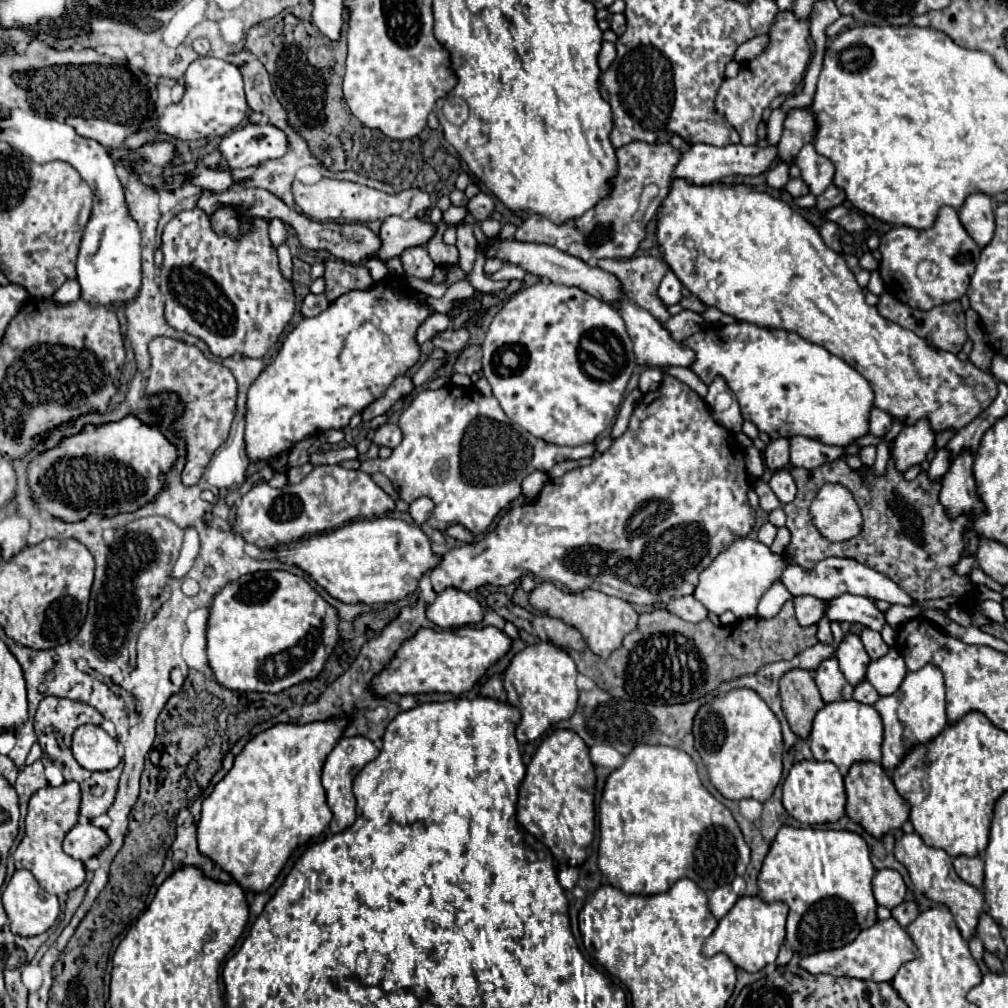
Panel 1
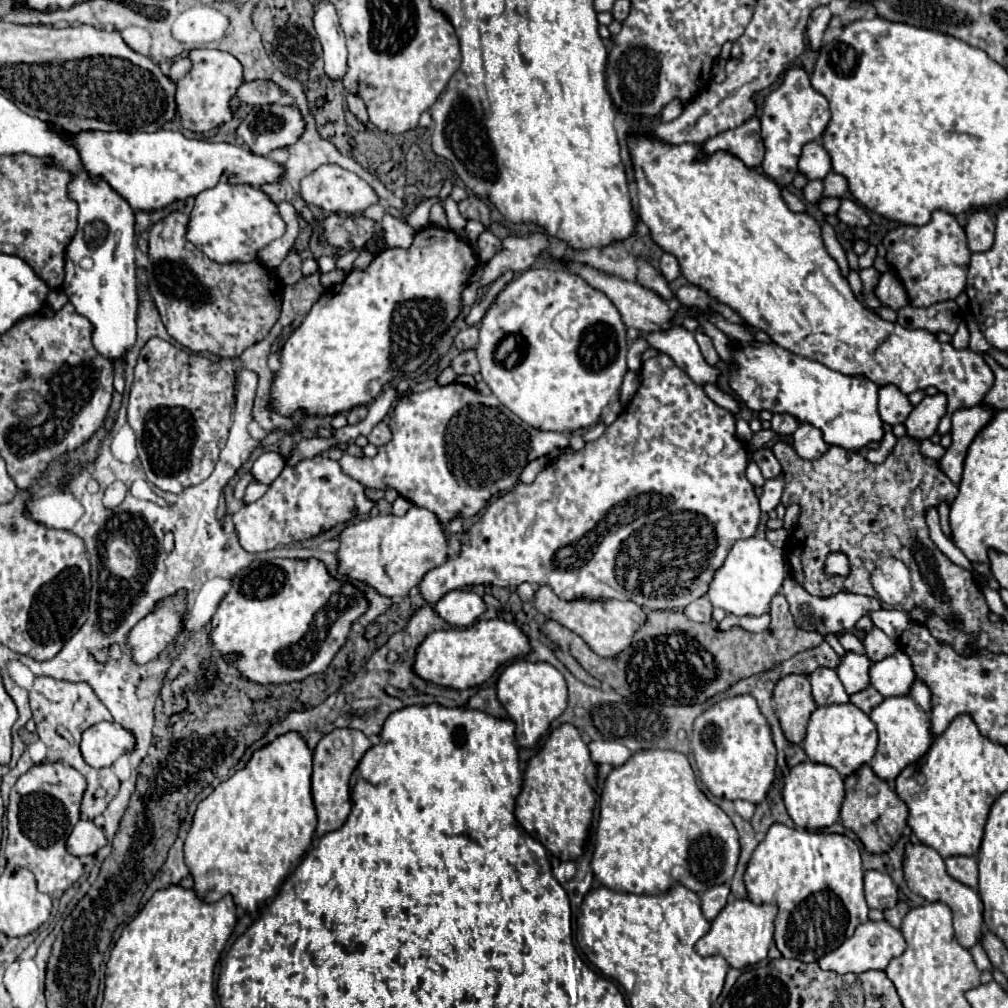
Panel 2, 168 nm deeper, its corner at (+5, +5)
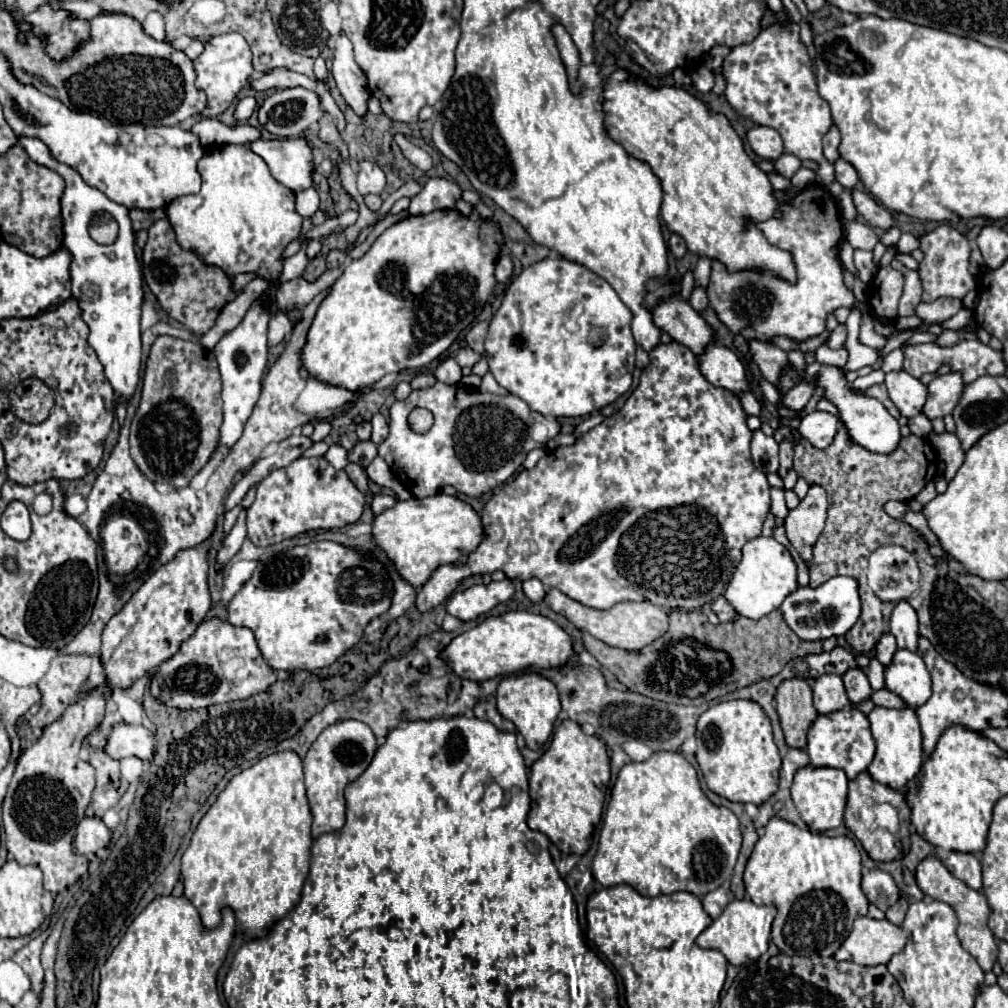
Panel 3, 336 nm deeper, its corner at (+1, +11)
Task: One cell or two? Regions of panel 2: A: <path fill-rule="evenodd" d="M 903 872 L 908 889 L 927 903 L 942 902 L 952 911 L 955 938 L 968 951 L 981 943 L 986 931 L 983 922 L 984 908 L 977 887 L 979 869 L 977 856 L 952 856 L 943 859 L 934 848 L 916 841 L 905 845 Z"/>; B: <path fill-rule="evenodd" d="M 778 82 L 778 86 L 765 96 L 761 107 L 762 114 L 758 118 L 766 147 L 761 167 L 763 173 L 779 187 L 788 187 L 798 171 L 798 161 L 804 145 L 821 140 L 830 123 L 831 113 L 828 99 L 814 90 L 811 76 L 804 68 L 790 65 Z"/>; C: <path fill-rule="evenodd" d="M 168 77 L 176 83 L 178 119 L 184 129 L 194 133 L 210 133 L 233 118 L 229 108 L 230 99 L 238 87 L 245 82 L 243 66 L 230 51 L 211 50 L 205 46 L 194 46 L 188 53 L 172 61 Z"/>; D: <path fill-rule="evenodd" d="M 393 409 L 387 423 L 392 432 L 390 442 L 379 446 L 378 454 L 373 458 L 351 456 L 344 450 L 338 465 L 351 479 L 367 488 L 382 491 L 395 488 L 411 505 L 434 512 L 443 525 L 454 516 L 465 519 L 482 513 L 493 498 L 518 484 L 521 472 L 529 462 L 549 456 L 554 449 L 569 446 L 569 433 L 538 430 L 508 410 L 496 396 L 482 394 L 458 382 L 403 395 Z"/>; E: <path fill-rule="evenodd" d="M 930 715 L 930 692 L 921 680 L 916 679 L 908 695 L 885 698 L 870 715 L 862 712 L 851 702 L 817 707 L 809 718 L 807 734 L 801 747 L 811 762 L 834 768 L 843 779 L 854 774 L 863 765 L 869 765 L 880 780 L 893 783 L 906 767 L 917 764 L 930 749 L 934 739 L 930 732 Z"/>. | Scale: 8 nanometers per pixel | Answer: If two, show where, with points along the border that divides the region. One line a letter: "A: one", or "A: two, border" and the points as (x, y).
A: two, border (945, 859), (945, 869), (955, 879), (976, 890)
B: one
C: two, border (188, 53), (191, 67), (175, 82)
D: one
E: two, border (870, 715), (869, 717), (877, 731), (877, 743), (875, 751), (868, 762), (869, 764)

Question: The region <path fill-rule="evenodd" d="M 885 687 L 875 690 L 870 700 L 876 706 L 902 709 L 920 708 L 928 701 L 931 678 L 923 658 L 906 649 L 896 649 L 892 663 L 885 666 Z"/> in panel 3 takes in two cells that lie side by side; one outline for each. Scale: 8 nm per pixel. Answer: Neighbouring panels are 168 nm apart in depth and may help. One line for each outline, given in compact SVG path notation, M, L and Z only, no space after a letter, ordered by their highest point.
M896 649L892 663L885 666L885 688L897 694L907 707L920 708L928 701L931 678L923 658L906 649Z
M885 687L873 691L869 699L872 700L876 706L884 708L902 709L907 707L907 704L904 703L902 698L890 692L890 690L887 690Z

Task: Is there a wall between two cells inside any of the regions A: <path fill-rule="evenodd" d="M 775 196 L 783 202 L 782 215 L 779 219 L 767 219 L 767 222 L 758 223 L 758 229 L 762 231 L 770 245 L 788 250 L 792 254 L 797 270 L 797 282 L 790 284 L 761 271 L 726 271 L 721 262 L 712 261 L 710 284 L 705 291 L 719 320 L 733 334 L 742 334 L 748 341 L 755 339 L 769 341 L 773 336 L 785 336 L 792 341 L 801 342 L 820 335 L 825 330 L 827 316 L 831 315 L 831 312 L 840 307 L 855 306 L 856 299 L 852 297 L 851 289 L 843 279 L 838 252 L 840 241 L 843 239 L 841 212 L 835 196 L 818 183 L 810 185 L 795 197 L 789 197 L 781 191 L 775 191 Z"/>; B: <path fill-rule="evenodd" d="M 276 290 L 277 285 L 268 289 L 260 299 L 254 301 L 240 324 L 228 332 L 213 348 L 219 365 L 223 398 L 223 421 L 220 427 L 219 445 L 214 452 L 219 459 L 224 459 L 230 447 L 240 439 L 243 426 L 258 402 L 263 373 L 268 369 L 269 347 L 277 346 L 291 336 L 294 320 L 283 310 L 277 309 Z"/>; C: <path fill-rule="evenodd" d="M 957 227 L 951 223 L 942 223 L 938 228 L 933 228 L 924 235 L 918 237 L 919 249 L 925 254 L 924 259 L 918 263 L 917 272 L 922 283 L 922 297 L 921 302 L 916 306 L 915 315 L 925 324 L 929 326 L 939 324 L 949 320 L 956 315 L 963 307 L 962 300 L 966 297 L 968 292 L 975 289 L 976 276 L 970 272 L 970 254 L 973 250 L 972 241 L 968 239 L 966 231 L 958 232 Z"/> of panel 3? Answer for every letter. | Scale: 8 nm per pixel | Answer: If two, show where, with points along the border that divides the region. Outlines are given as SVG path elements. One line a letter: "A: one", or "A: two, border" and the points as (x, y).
A: one
B: two, border (277, 309), (269, 317), (267, 323), (266, 343), (269, 346)
C: two, border (961, 300), (956, 297), (941, 296), (932, 301), (921, 301)

